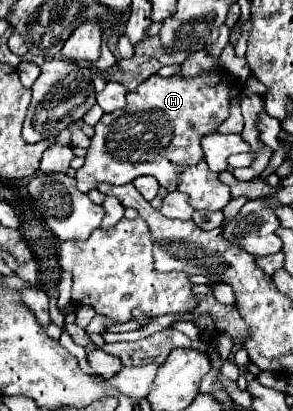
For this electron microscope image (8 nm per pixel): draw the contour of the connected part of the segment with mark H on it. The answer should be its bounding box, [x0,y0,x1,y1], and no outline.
[76,71,240,191]

